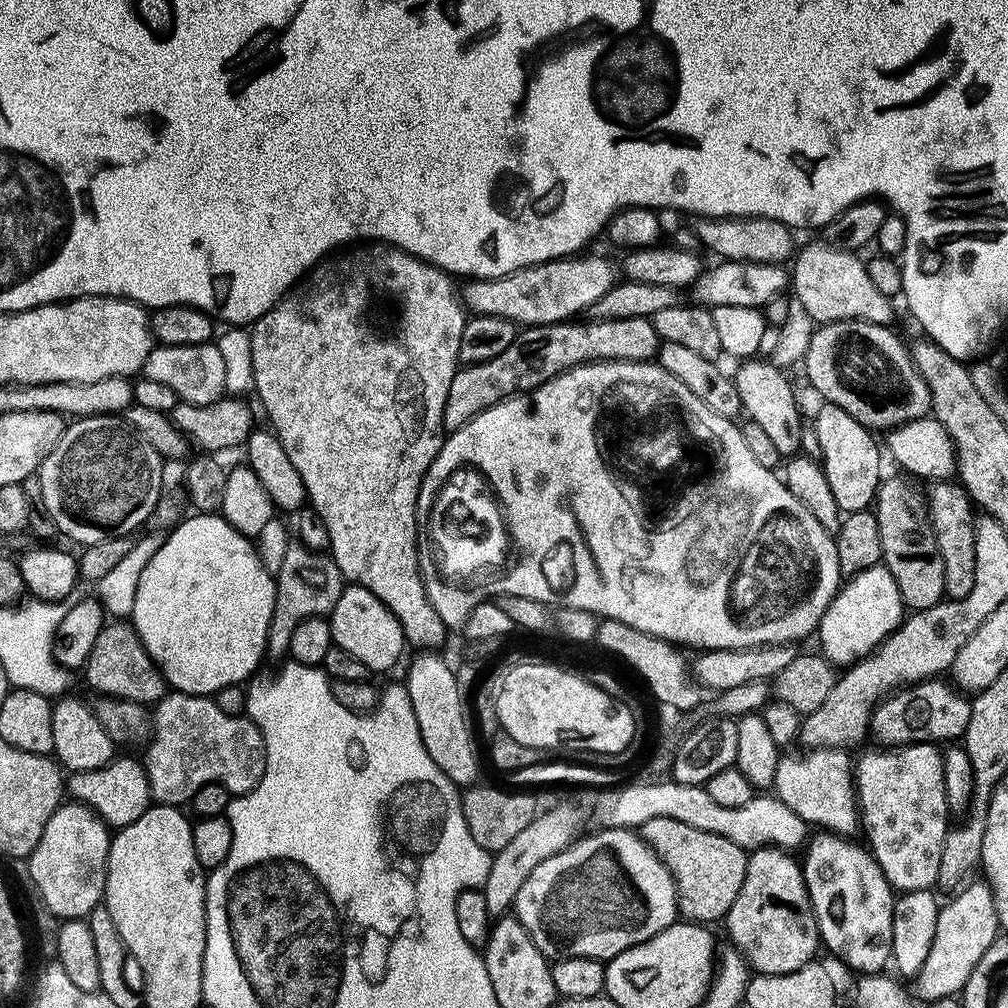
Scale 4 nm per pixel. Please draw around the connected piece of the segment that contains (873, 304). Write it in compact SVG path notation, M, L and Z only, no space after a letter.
M822 241L810 242L801 251L797 251L790 272L790 286L796 294L807 316L817 325L832 324L834 321L864 320L874 325L887 327L894 318L893 301L882 294L868 274L867 263L857 253L836 248Z

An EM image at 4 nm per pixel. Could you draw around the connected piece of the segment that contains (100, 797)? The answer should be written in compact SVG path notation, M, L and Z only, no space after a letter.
M130 757L113 758L106 766L98 770L73 772L67 777L66 792L77 804L86 805L91 812L101 816L109 829L119 830L138 822L144 812L149 811L153 803L148 775L139 759Z

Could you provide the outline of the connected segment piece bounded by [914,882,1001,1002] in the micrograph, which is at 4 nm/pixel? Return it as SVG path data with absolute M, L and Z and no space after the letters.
M986 882L976 883L965 884L949 899L953 900L948 905L945 903L941 907L934 930L934 942L930 942L930 954L926 954L922 970L918 970L914 977L915 995L920 995L925 1002L963 993L970 974L974 974L974 966L982 962L982 954L986 954L986 950L990 950L990 946L998 938L1001 927L992 888Z

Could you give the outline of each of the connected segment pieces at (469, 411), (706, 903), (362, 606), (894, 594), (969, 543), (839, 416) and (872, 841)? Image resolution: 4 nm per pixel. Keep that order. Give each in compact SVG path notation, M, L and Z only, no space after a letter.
M649 318L576 323L580 322L525 327L517 335L515 342L506 346L502 354L498 354L498 358L490 358L490 362L457 367L450 382L450 394L446 394L445 429L448 432L457 432L459 428L466 426L466 422L470 422L490 406L500 404L509 396L533 392L538 386L580 364L602 360L629 360L643 364L657 359L662 341Z
M650 818L638 831L674 878L679 915L688 922L723 921L738 898L738 890L742 890L749 853L734 846L730 838L686 826L674 818Z
M353 584L345 587L330 614L330 623L332 625L333 645L346 650L346 654L354 654L354 658L358 658L358 662L362 662L362 666L366 666L369 673L376 674L376 672L390 671L399 662L404 648L406 649L404 631L396 615L372 591L368 591L364 587Z
M883 566L862 570L862 574L851 577L841 587L830 602L826 614L822 614L818 629L819 651L833 665L851 666L857 660L875 652L880 643L904 621L905 615L904 599L890 570Z
M936 482L929 488L932 489L927 489L926 492L928 520L936 534L938 550L942 554L944 594L949 600L961 600L970 594L970 590L974 590L978 512L972 503L972 499L959 483Z
M827 402L821 403L821 405L821 408L816 412L816 444L820 447L818 456L824 465L826 482L830 482L830 490L834 494L834 502L838 502L840 511L844 514L871 509L882 479L882 473L880 473L881 445L879 448L876 445L875 438L872 437L875 435L864 425L858 423L857 420L850 418L850 414L846 414L846 410Z
M935 743L906 744L876 751L880 752L864 752L854 760L856 802L863 831L868 831L867 847L897 893L929 890L936 884L938 865L942 858L942 842L950 827L944 789L944 753Z

